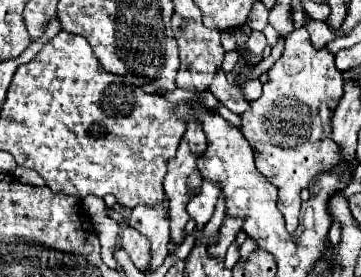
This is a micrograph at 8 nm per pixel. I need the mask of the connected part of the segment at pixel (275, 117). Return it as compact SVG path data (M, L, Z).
M297 28L285 36L283 54L267 74L269 80L263 84L261 98L253 100L251 110L241 116L241 132L255 150L257 170L277 186L277 204L285 216L286 230L295 234L299 226L301 190L341 162L339 146L331 138L331 116L341 100L343 78L335 68L335 56L327 50L317 50L305 28Z

